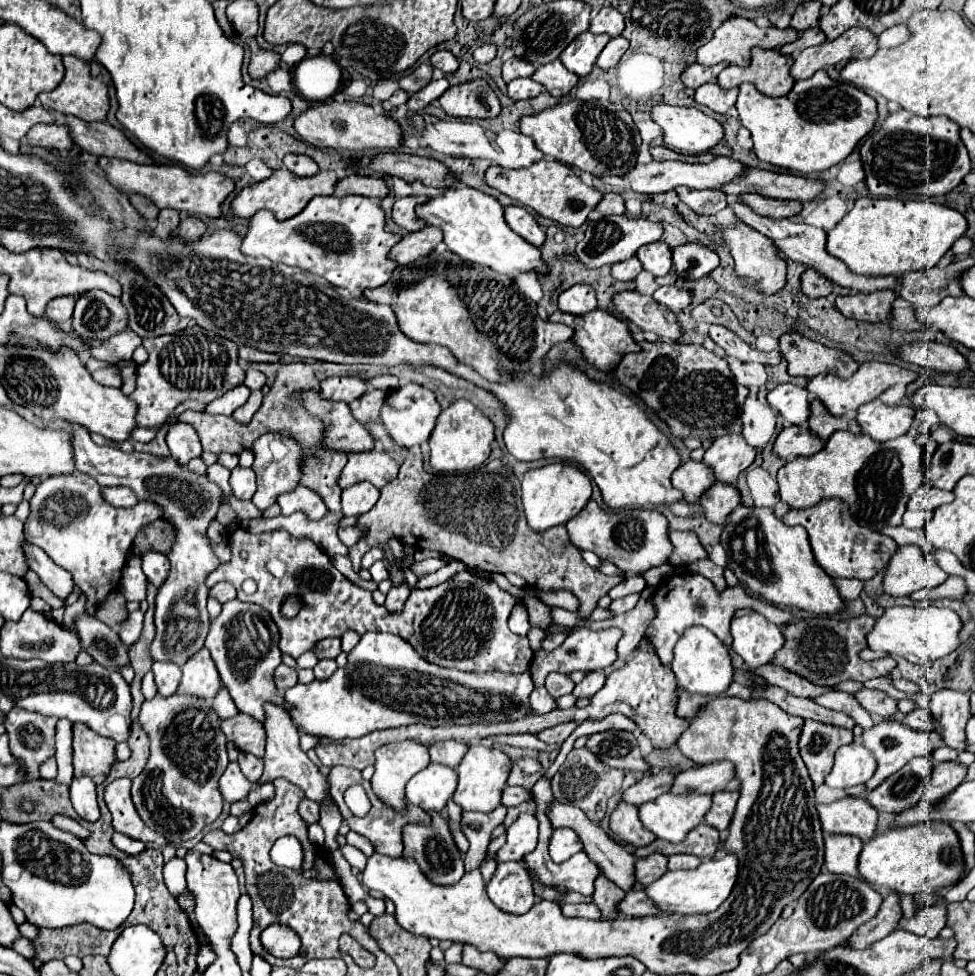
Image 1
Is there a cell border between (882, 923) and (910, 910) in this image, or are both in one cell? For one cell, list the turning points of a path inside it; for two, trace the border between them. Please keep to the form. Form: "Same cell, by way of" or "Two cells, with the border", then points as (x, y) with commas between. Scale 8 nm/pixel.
Two cells, with the border (899, 893), (901, 898), (900, 904), (902, 909), (902, 917)

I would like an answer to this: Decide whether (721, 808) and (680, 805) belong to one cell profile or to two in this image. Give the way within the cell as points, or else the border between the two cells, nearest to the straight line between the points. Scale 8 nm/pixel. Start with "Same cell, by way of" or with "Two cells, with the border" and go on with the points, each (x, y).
Two cells, with the border (704, 821), (705, 814), (709, 811), (709, 808), (712, 804), (712, 795)

